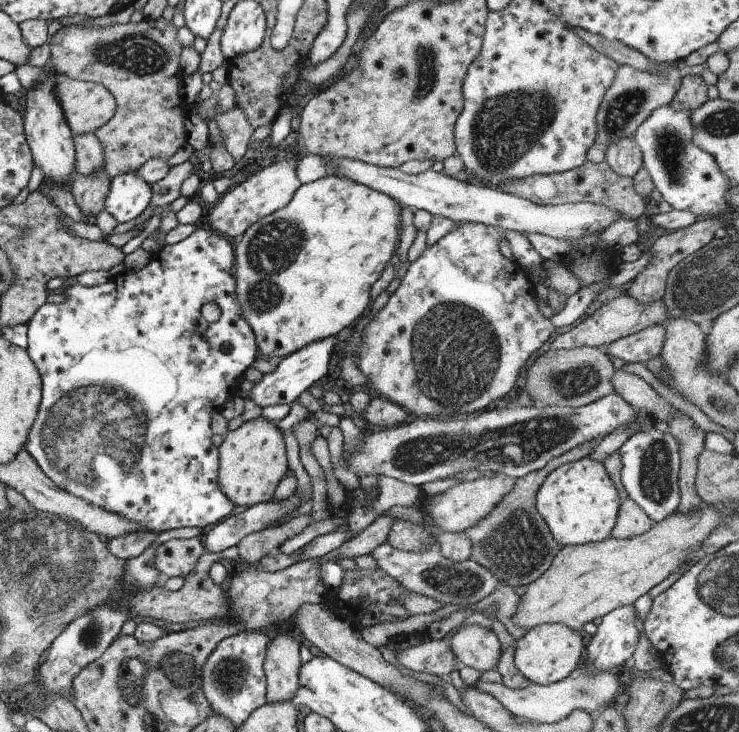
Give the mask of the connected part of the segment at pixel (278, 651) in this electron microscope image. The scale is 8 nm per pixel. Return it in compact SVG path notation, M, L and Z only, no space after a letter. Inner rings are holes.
M288 633L278 634L270 640L266 648L263 669L267 678L266 703L291 701L298 690L298 670L302 666L300 658L300 642Z

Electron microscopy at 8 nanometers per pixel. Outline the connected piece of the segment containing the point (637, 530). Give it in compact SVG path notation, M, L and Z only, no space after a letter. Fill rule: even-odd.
M632 499L621 501L618 518L611 532L615 539L629 539L650 530L653 520Z

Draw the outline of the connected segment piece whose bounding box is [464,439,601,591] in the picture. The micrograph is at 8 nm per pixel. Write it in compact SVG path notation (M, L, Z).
M600 439L588 440L564 452L562 456L552 458L540 470L517 478L514 490L494 510L491 510L486 518L482 518L476 526L464 532L473 545L471 558L493 572L499 582L506 582L508 586L512 586L517 591L538 580L554 562L562 546L554 540L546 521L538 512L536 494L551 472L563 464L590 456L600 441Z

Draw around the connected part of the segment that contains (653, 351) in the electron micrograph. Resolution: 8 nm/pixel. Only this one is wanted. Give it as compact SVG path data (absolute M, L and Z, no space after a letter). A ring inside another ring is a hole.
M654 324L627 337L622 337L606 346L609 356L616 356L624 362L648 362L662 352L666 340L663 324Z

